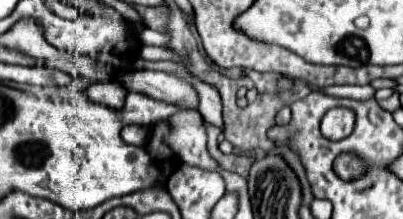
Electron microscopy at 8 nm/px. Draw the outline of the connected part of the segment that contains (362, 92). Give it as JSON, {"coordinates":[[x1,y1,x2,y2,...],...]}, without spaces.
{"coordinates":[[328,86,322,92,334,94,338,98,372,98,374,88,372,86]]}

